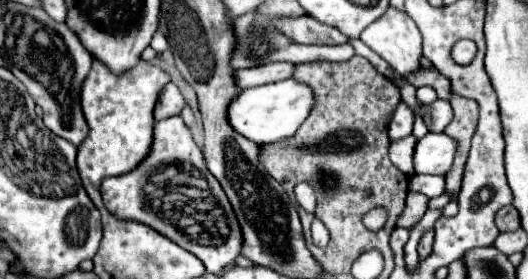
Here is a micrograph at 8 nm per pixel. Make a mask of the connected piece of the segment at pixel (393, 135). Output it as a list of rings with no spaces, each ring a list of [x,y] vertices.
[[[401,102],[393,114],[393,120],[389,124],[389,140],[401,140],[413,132],[413,112]]]

